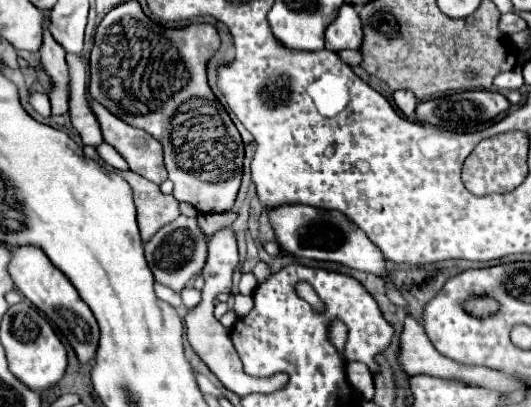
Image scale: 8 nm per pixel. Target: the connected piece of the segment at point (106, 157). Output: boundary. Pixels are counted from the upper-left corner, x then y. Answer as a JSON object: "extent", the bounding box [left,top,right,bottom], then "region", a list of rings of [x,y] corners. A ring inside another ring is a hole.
{"extent":[96,143,128,169],"region":[[[100,143],[100,147],[96,147],[96,151],[98,151],[98,155],[102,157],[102,161],[104,163],[108,163],[108,165],[112,165],[112,167],[116,167],[116,169],[128,169],[128,165],[126,165],[126,161],[118,155],[118,151],[112,147],[112,145],[108,145],[108,143]]]}

